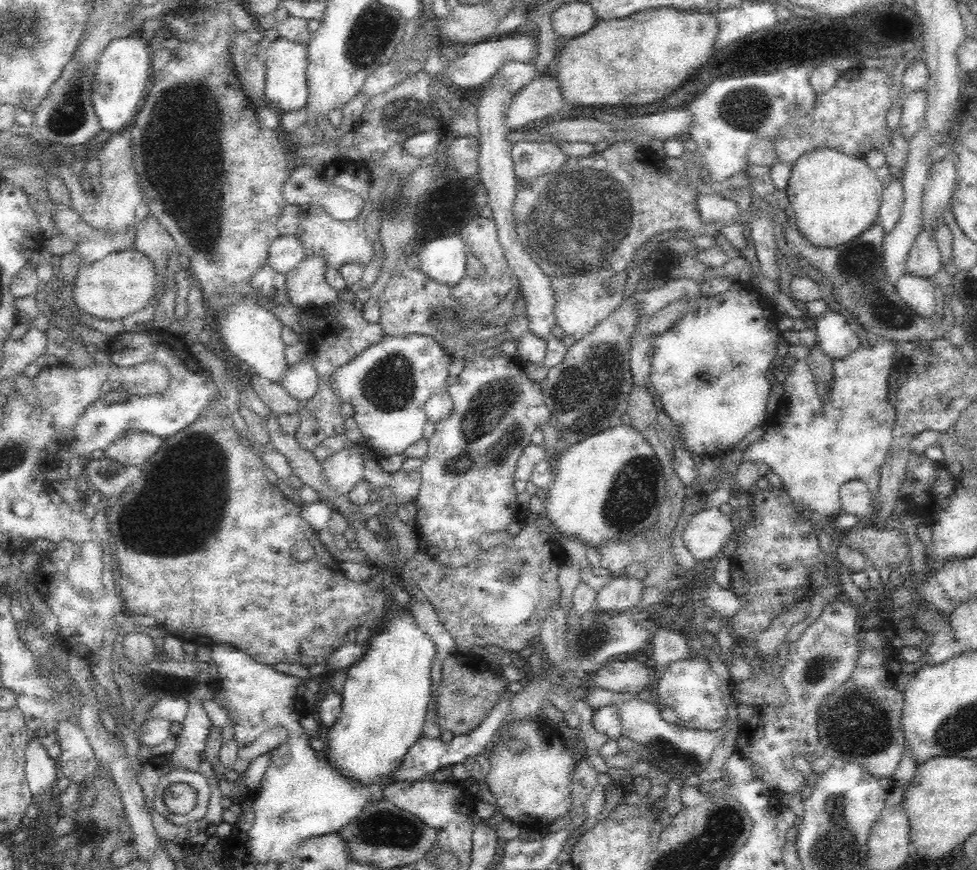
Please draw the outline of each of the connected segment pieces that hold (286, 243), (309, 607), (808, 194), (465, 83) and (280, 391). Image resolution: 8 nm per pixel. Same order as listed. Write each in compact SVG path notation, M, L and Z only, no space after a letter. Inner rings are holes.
M278 236L268 248L268 266L280 274L288 274L290 270L298 268L306 258L304 246L298 236Z
M224 402L212 404L206 414L196 420L196 424L188 426L186 430L166 438L162 442L162 448L158 450L156 456L156 470L142 470L140 478L122 494L118 506L114 506L108 514L108 528L110 528L110 536L114 536L116 540L116 568L120 570L118 576L118 586L120 586L120 596L124 598L124 612L126 616L154 616L158 620L158 628L160 632L180 638L184 642L192 642L196 644L196 648L206 646L206 648L214 648L220 644L228 644L234 650L242 650L248 656L252 656L256 662L274 666L278 662L288 662L288 664L302 664L302 666L310 666L310 664L326 664L330 654L334 654L338 648L344 646L344 638L346 632L358 630L360 626L368 626L368 628L376 628L376 626L384 626L384 618L388 618L386 614L386 594L384 588L386 586L372 586L370 582L352 582L344 576L344 572L340 570L340 560L336 560L332 556L332 552L328 552L320 540L318 540L318 532L312 530L312 526L308 526L308 522L302 518L302 506L294 504L292 500L288 500L274 484L270 484L264 476L264 472L268 470L268 466L264 464L264 460L246 450L240 444L238 438L238 430L232 424L228 406ZM298 540L310 540L310 544L314 546L316 554L314 558L306 560L304 564L292 560L292 552L290 548L296 546Z
M814 148L792 166L784 194L790 198L790 210L806 240L818 248L838 248L876 224L884 188L886 182L876 176L876 170L864 158L854 158L832 148Z
M510 34L510 36L502 36L500 40L496 42L480 42L480 44L474 44L470 48L466 48L466 54L462 58L452 58L448 64L446 64L446 70L444 74L450 76L450 80L454 82L454 88L478 88L480 84L486 86L488 80L504 68L504 64L508 62L524 62L524 64L534 64L538 60L538 42L534 40L532 34Z
M254 376L250 386L254 388L256 396L258 396L258 398L270 408L270 412L272 412L274 416L278 416L278 418L280 418L280 416L292 416L292 414L296 414L298 408L300 408L300 402L292 400L292 398L288 396L288 392L286 392L280 384L276 384L276 382L268 382L268 380L260 378L260 376Z

